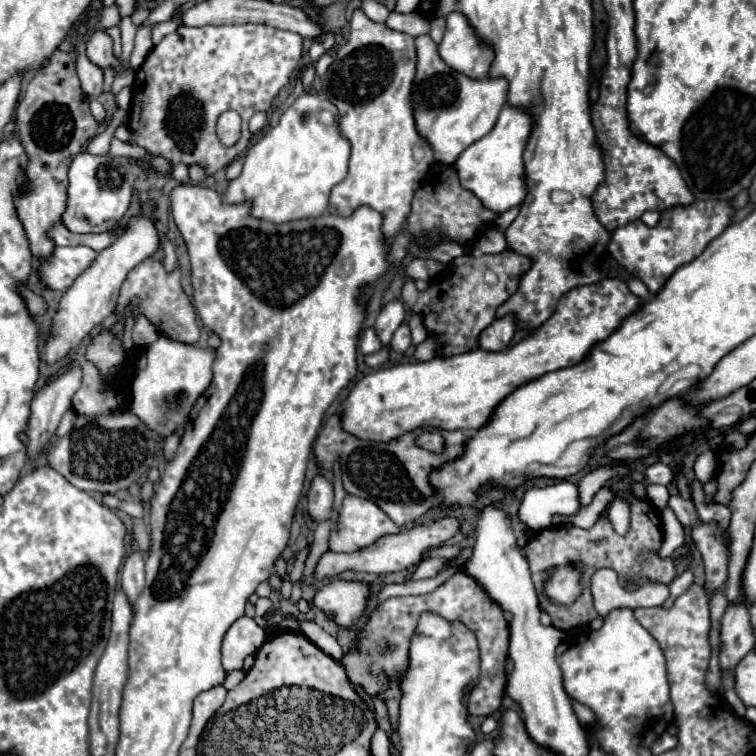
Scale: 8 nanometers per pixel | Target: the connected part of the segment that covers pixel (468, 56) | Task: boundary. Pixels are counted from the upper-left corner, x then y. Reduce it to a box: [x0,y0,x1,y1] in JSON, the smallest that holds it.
[437,12,493,80]

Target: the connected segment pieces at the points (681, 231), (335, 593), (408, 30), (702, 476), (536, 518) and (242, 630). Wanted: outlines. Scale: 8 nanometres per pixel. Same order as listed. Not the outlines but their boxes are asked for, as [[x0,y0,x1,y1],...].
[[609,202,735,296],[313,582,369,626],[385,12,429,36],[695,450,717,484],[517,480,579,532],[223,616,265,674]]

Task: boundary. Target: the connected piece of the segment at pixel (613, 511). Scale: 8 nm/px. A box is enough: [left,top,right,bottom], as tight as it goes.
[607,496,631,536]

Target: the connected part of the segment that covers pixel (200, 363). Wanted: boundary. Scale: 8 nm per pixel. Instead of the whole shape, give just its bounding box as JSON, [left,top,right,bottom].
[129,336,215,436]

